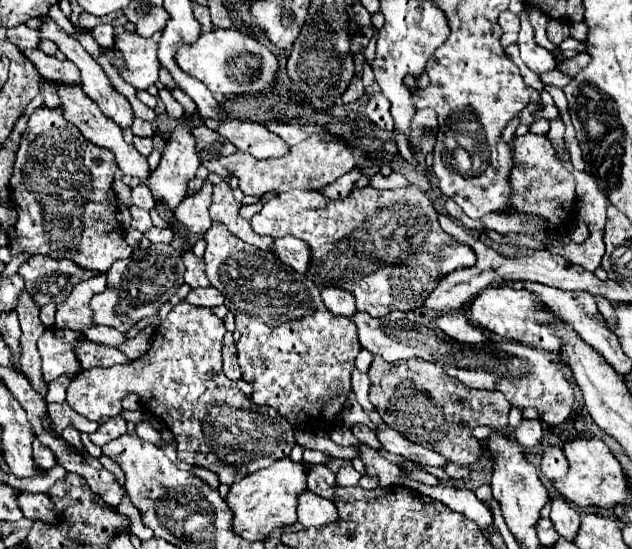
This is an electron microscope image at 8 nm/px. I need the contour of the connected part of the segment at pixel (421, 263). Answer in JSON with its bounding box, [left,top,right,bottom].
[250,186,476,316]

